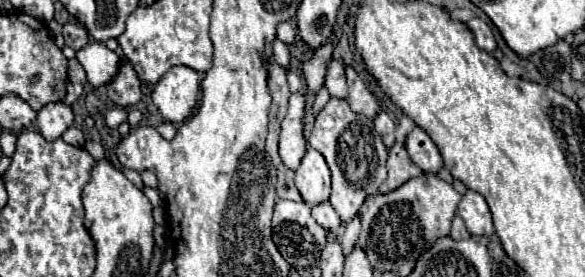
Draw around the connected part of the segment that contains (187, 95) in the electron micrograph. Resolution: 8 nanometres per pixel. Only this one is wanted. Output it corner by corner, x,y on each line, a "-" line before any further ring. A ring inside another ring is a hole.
184,65
170,69
154,87
152,101
164,121
182,123
190,117
200,91
200,75

